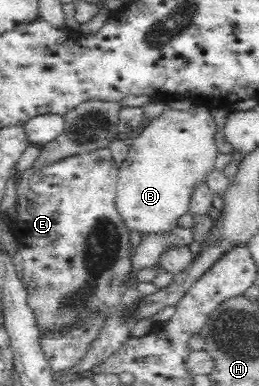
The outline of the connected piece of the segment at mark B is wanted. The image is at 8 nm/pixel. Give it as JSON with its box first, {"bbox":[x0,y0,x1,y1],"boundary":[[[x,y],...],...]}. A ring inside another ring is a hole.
{"bbox":[116,106,218,235],"boundary":[[[196,106],[189,110],[176,110],[170,107],[157,118],[146,120],[145,128],[133,138],[127,158],[118,168],[116,182],[116,210],[123,218],[129,231],[143,235],[165,233],[178,226],[178,219],[189,213],[191,190],[197,182],[205,181],[205,174],[214,168],[218,149],[214,136],[217,132],[213,116],[206,106]]]}

